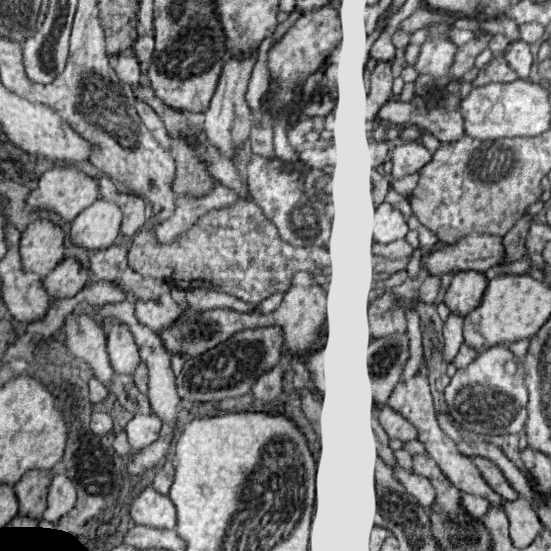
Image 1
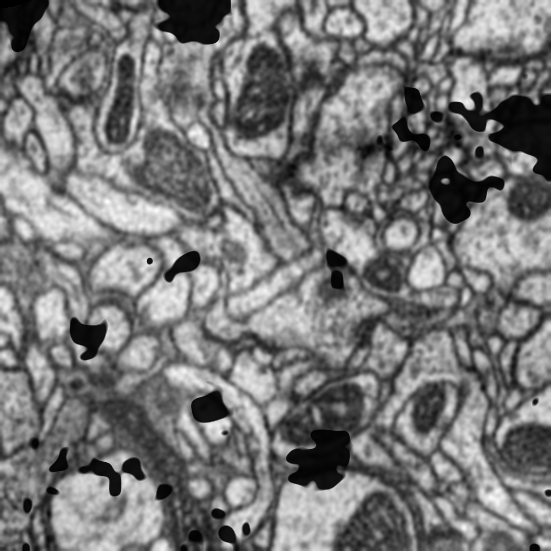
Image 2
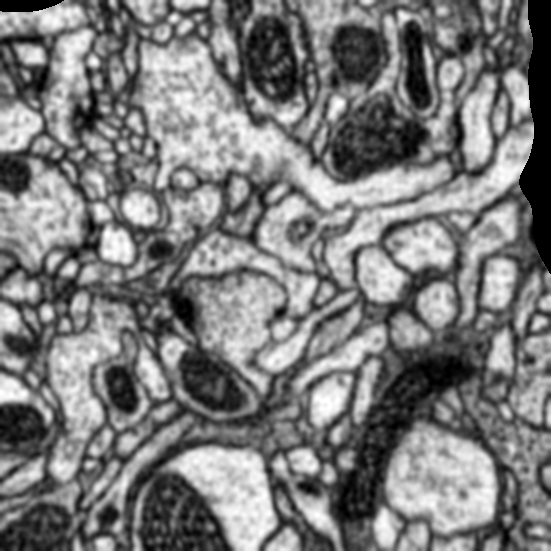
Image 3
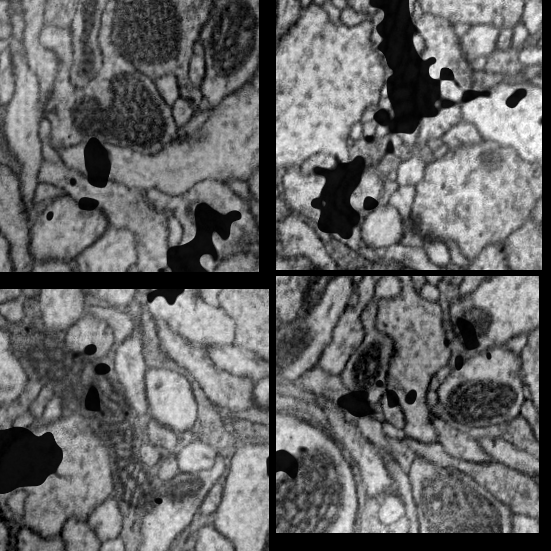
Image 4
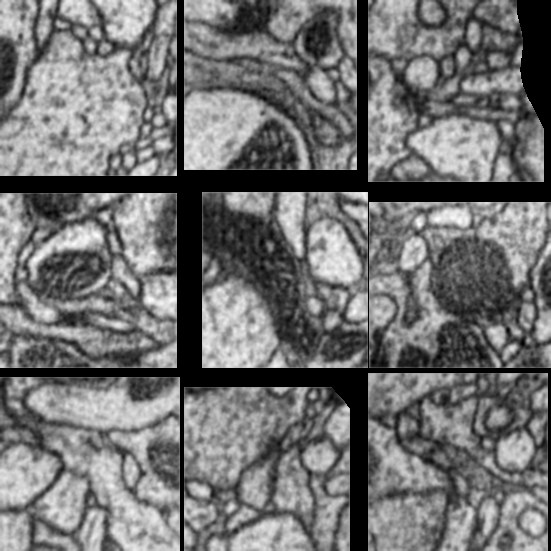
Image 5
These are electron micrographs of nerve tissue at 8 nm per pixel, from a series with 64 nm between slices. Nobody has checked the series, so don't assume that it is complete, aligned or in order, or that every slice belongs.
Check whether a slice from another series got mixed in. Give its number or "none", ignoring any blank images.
none

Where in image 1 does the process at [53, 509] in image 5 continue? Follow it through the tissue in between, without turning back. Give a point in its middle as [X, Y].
[98, 228]

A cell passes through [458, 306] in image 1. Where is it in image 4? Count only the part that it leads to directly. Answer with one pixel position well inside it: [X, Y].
[491, 265]

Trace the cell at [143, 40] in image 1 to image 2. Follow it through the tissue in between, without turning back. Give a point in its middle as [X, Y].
[220, 109]

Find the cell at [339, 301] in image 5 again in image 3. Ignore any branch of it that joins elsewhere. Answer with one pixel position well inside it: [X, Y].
[339, 434]

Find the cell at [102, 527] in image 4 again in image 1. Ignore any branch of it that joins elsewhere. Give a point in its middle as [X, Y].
[62, 493]

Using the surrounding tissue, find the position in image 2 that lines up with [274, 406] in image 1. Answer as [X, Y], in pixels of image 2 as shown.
[371, 458]

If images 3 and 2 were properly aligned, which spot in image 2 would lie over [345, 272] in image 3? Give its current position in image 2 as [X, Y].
[195, 301]

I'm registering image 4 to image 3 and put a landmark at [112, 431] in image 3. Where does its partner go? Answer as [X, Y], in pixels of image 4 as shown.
[382, 403]

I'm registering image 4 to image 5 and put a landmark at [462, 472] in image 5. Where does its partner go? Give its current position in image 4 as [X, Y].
[323, 244]

